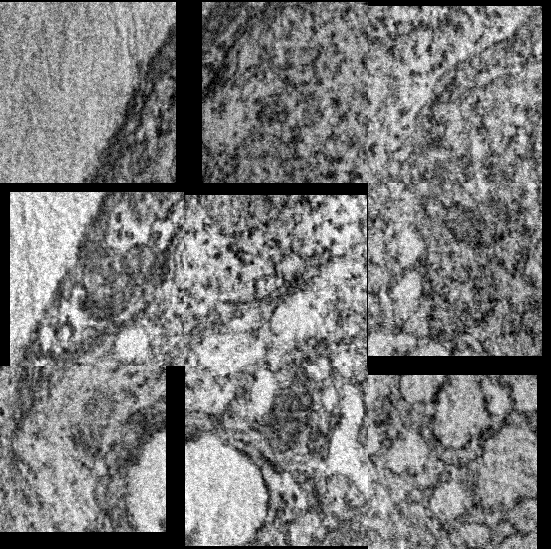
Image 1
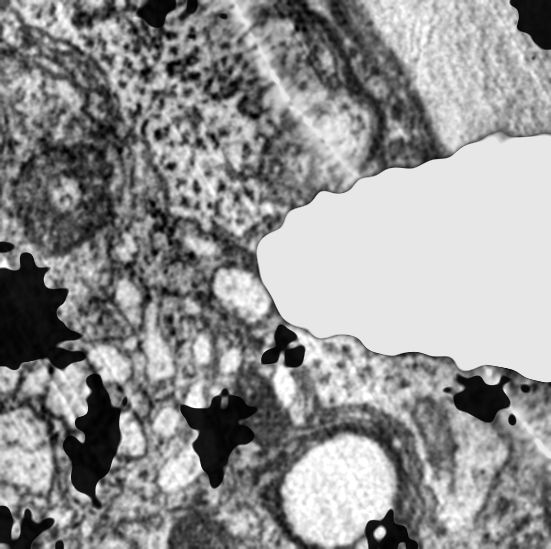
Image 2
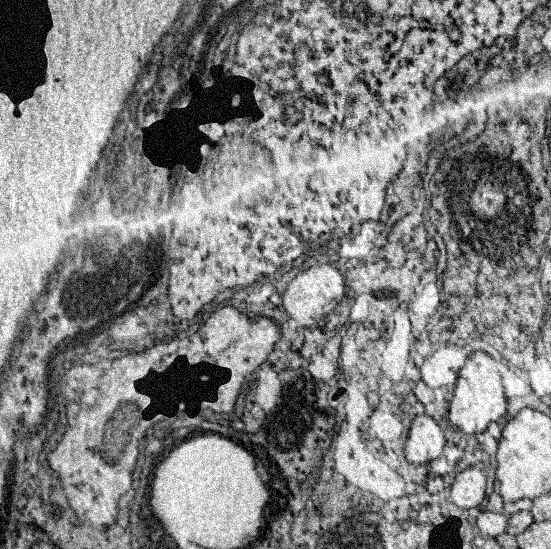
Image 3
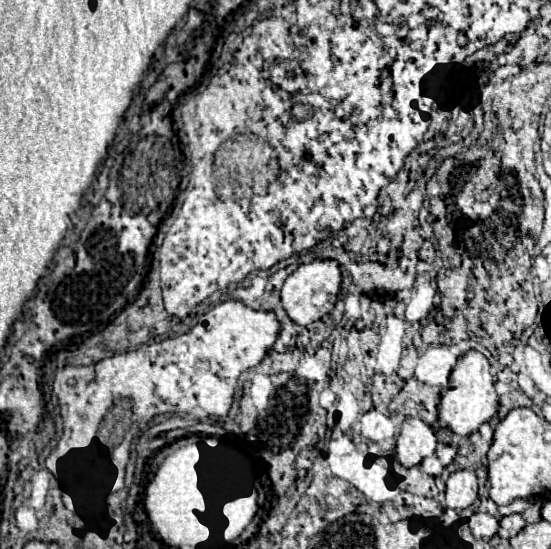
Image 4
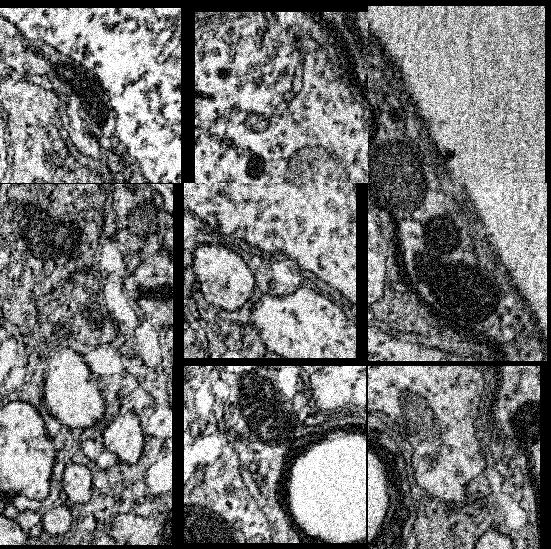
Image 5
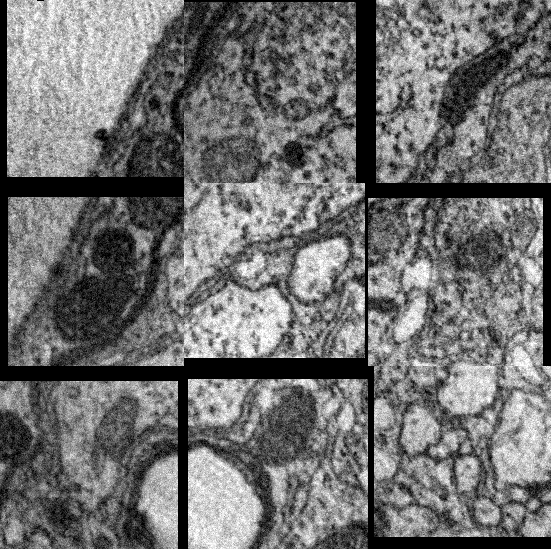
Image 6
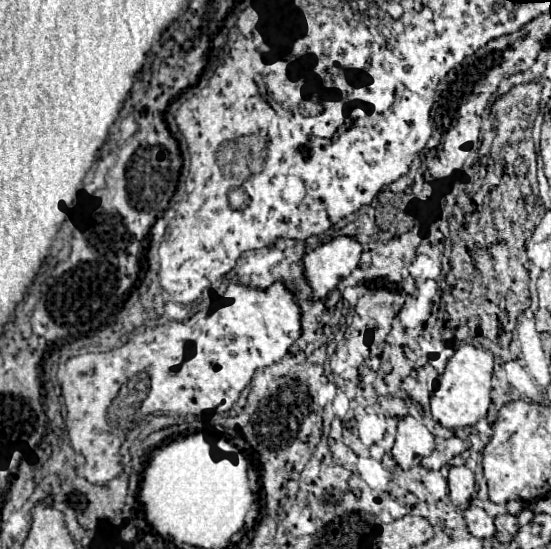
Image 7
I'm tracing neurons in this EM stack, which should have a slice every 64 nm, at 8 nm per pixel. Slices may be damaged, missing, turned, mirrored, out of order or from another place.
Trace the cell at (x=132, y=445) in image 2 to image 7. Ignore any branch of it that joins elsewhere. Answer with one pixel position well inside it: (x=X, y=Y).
(x=413, y=442)

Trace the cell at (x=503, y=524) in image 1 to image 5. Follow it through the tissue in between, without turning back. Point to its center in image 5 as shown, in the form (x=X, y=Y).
(x=29, y=521)

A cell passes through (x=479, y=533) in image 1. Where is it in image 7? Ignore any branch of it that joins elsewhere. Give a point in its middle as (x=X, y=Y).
(x=480, y=524)

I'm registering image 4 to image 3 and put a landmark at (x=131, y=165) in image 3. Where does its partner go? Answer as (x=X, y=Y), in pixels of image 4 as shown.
(x=138, y=163)

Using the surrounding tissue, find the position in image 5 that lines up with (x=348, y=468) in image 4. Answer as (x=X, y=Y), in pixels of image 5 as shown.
(x=200, y=461)

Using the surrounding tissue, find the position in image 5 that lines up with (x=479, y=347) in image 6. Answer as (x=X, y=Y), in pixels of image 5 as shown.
(x=51, y=333)

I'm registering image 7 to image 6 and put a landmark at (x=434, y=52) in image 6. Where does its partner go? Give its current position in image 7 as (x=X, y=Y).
(x=426, y=52)

